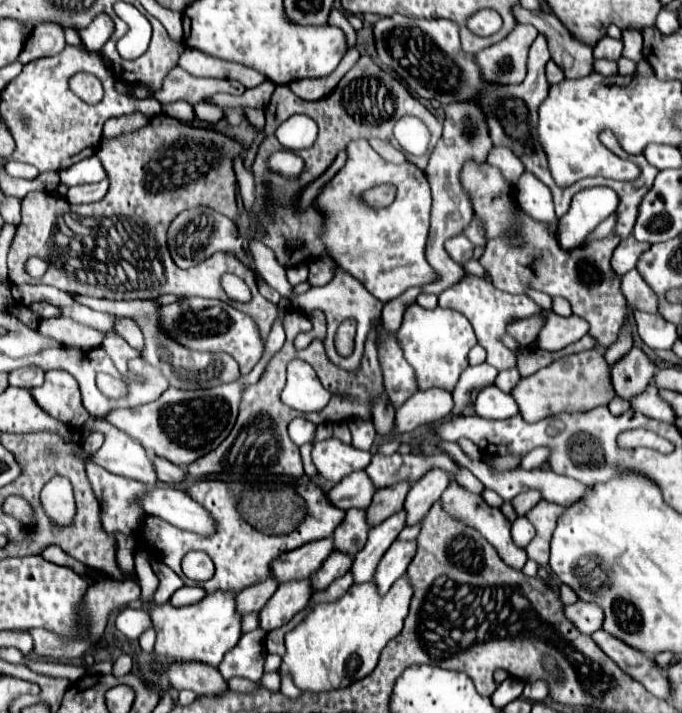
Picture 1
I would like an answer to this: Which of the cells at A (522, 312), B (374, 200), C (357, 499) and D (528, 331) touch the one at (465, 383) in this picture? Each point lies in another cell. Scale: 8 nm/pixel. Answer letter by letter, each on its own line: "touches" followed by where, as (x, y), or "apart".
A: touches (492, 366)
B: apart
C: apart
D: apart

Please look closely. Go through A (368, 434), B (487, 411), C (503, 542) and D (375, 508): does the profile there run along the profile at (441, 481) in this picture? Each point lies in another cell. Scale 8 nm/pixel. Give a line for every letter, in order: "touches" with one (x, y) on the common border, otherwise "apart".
A: apart
B: apart
C: touches (444, 490)
D: touches (406, 496)

